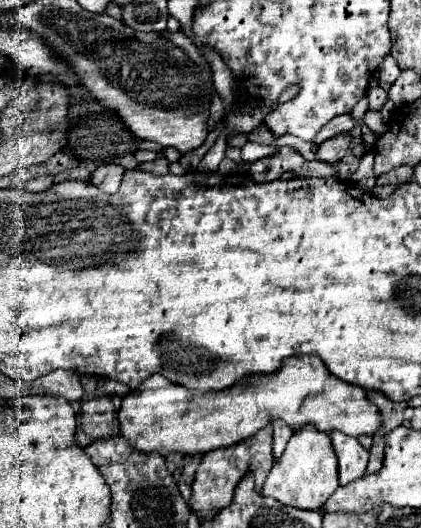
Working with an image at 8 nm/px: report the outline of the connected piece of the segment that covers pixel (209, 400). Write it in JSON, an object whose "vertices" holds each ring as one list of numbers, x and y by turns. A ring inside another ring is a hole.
{"vertices":[[316,355,290,357,278,373,240,379,234,387,220,393,196,393,186,387,166,385,166,381,158,377,144,381,144,387,158,389,126,397,122,409,118,411,118,419,122,435,138,451,146,453,208,453,248,439,274,419,284,419,292,429,312,423,318,431,342,431,352,437,374,435,382,425,380,411,374,403,370,403,366,395,368,391,334,377]]}

